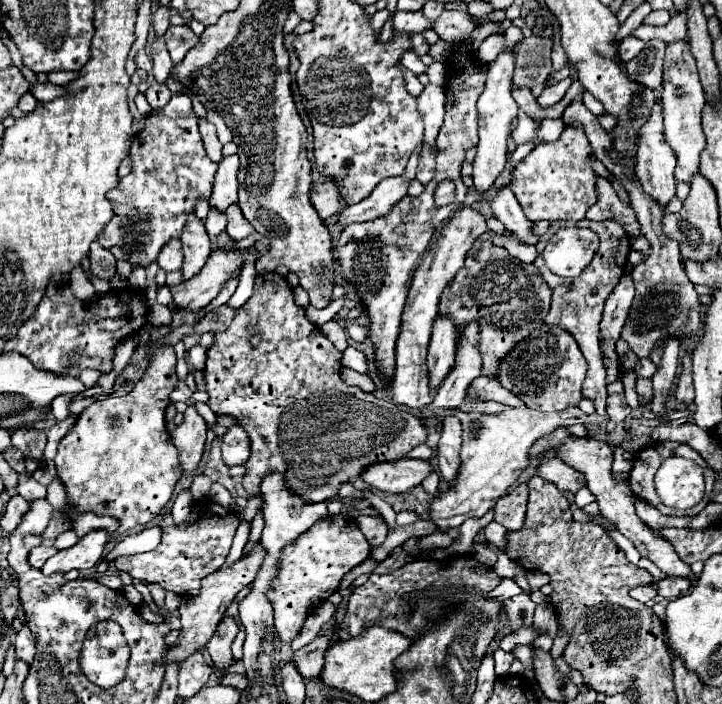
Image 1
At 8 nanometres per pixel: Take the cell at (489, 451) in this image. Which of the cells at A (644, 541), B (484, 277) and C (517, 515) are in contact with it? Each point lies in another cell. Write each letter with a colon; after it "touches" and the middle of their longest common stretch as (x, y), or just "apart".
A: touches (556, 429)
B: apart
C: touches (499, 499)

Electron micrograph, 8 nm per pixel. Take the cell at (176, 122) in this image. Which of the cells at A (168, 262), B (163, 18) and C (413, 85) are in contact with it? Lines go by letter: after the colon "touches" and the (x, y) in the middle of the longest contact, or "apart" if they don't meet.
A: touches (164, 244)
B: apart
C: apart

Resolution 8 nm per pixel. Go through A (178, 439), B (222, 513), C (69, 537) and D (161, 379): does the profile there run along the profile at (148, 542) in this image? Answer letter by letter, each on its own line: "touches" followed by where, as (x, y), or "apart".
A: apart
B: touches (143, 551)
C: apart
D: touches (138, 530)

